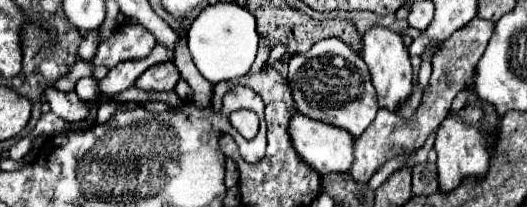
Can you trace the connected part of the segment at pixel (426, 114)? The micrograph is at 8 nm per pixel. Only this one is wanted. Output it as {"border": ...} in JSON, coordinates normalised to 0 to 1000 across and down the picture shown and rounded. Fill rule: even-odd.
{"border":[[[898,92],[886,130],[867,140],[841,217],[822,256],[822,362],[803,440],[803,488],[787,556],[780,575],[757,575],[753,546],[738,546],[734,527],[719,527],[712,585],[693,623],[685,662],[670,662],[670,720],[674,720],[674,768],[662,816],[662,845],[677,894],[693,894],[704,845],[727,797],[746,739],[761,720],[795,720],[803,710],[810,652],[829,623],[841,575],[848,565],[856,527],[856,488],[871,440],[882,430],[882,411],[894,391],[898,333],[909,304],[909,275],[920,256],[920,227],[928,208],[928,179],[935,159],[939,111],[920,101],[920,92]]]}

